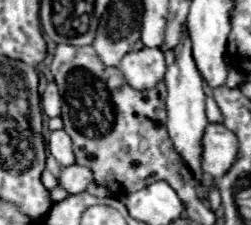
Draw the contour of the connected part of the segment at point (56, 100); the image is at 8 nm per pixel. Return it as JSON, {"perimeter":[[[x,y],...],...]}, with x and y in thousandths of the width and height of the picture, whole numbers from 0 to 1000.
{"perimeter":[[[199,364],[167,418],[167,480],[175,480],[175,507],[191,524],[215,524],[215,516],[239,516],[239,462],[247,462],[247,436],[231,418],[231,391],[215,364]]]}

